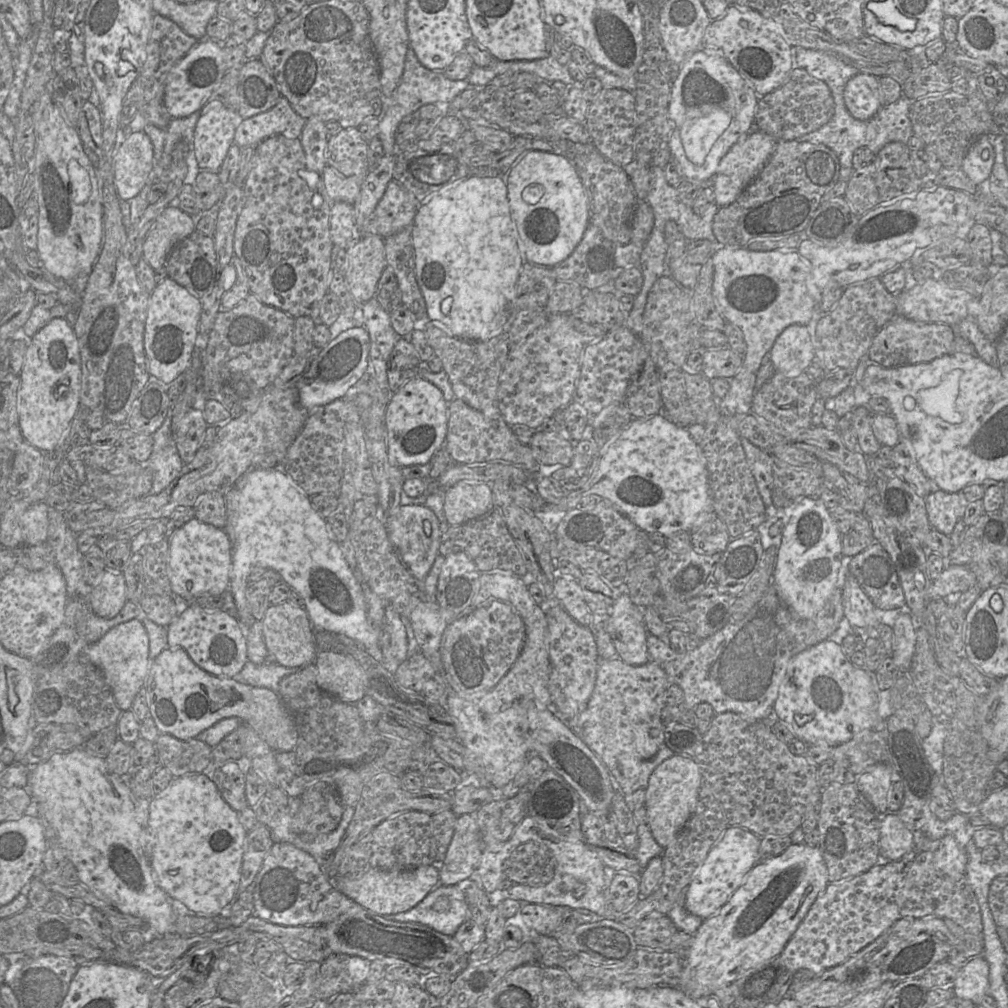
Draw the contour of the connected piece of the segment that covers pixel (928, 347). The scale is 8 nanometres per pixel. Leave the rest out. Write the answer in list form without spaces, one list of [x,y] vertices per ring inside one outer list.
[[[897,315],[874,336],[868,351],[870,361],[885,368],[930,362],[950,353],[955,339],[952,326],[944,323],[920,323]]]

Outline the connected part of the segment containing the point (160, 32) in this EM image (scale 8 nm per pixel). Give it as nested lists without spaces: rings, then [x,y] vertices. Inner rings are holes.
[[[154,13],[146,59],[139,75],[123,99],[119,114],[119,127],[127,127],[135,116],[140,116],[158,128],[165,129],[167,127],[172,118],[163,104],[166,76],[171,68],[198,43],[197,39],[186,34],[175,22]]]

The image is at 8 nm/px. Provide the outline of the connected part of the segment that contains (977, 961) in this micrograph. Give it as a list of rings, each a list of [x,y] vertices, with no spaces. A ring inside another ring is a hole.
[[[983,956],[971,959],[960,968],[953,991],[954,996],[976,1005],[984,995],[989,994],[989,965]]]

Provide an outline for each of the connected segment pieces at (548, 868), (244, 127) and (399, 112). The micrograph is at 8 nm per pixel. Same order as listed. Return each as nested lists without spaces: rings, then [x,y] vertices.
[[[538,842],[518,845],[503,863],[504,874],[518,885],[543,886],[555,875],[552,852]]]
[[[281,97],[270,110],[242,119],[235,131],[234,144],[255,148],[274,135],[300,139],[305,124],[306,119],[293,109],[287,98]]]
[[[409,46],[406,53],[404,70],[400,82],[391,96],[390,105],[379,121],[379,134],[384,153],[396,155],[395,131],[402,121],[410,121],[411,115],[425,104],[446,106],[463,90],[473,87],[466,80],[451,80],[442,71],[433,71],[424,67],[418,60],[413,48]]]

